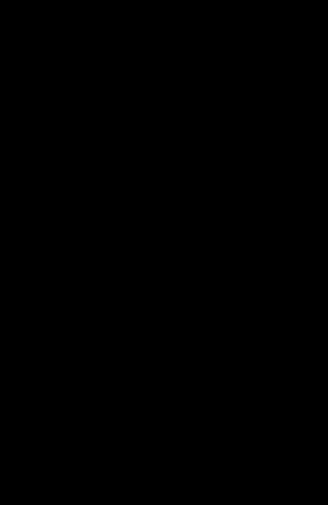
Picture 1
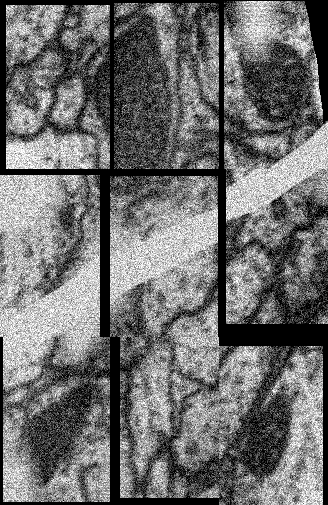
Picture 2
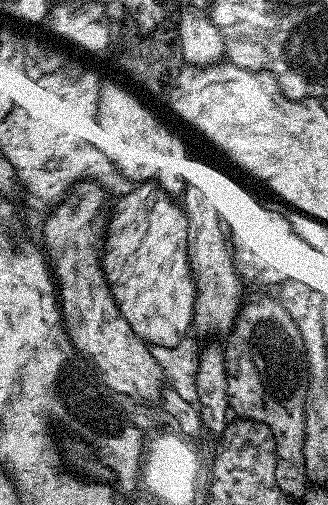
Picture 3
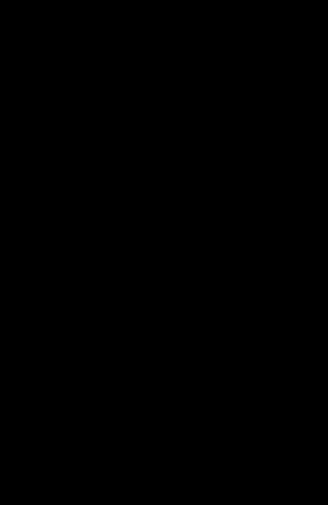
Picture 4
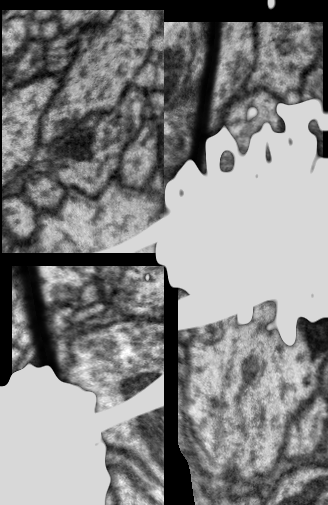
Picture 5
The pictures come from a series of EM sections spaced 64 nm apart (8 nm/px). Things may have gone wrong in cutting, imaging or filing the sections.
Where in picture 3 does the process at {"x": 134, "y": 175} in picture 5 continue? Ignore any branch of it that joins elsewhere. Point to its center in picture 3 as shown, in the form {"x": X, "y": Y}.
{"x": 198, "y": 39}

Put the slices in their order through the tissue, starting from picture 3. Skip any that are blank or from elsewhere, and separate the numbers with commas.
3, 5, 2

